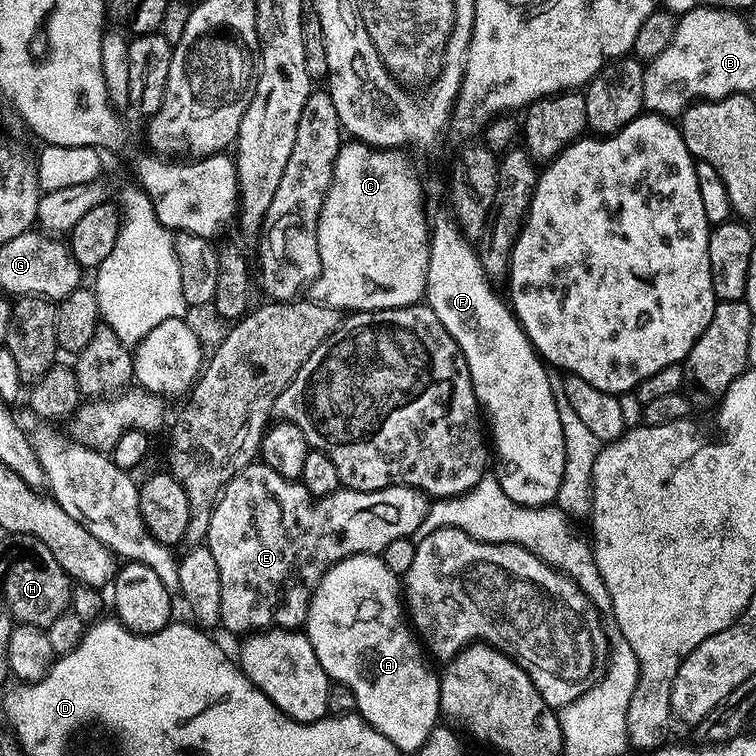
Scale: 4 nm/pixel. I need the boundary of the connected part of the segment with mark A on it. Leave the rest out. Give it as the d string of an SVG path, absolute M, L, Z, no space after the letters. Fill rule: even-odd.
M367 552L348 556L331 565L308 603L306 635L329 681L345 684L354 692L355 711L368 725L386 734L386 738L390 738L401 753L414 754L421 748L438 726L439 720L436 719L442 716L440 678L437 669L428 665L429 657L406 615L401 581L389 570L384 559Z

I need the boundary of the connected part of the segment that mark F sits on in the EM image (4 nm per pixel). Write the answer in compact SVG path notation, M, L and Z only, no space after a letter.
M455 226L431 229L426 303L434 310L434 314L438 314L438 322L446 326L446 330L452 335L454 342L458 342L466 358L476 400L480 403L487 427L490 429L490 440L494 445L495 455L496 452L500 455L498 479L502 490L514 502L531 508L542 508L555 501L565 469L565 443L556 405L558 396L556 392L552 393L552 380L548 377L549 369L545 361L540 359L536 349L528 341L528 335L517 320L516 313L505 301L503 304L496 297L492 287L493 281L480 265L477 249L461 229Z

